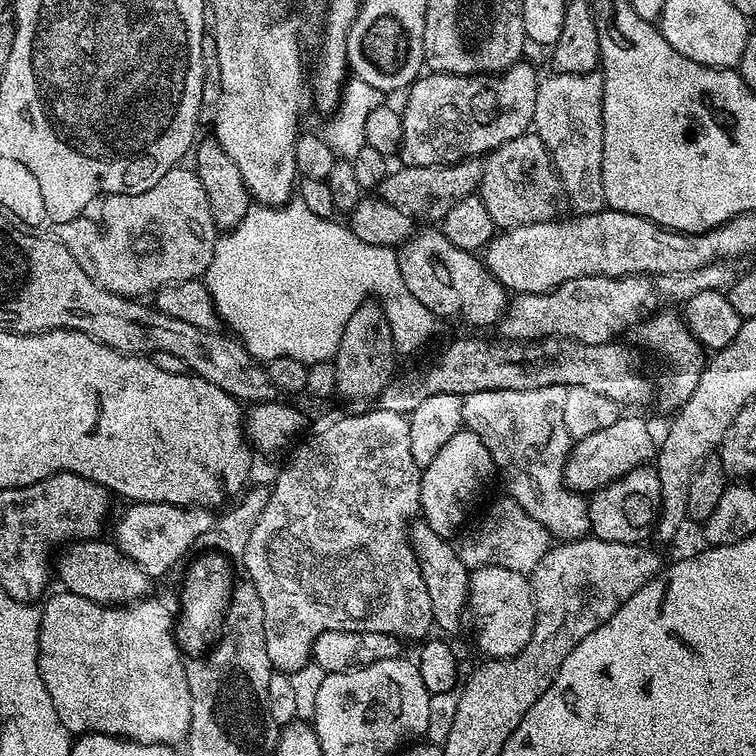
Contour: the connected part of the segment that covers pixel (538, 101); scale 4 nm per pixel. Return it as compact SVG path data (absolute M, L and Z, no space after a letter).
M553 71L539 81L534 98L534 118L532 128L534 135L542 138L546 150L550 154L552 164L560 179L563 195L568 196L568 204L573 213L589 216L595 212L603 212L606 208L604 187L602 186L602 90L604 78L599 71L583 72L582 74L566 74Z

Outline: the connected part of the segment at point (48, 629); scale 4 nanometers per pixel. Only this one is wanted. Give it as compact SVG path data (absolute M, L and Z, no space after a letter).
M67 590L59 591L56 593L53 591L43 601L40 608L40 653L38 654L38 666L42 674L42 682L50 694L50 702L54 702L54 710L58 710L58 718L62 718L62 726L66 726L66 730L70 734L97 732L107 736L119 736L126 740L137 740L140 744L179 745L179 740L181 743L187 737L192 725L192 699L190 698L190 690L186 682L186 674L184 673L186 660L174 635L173 613L168 613L167 606L159 604L158 601L152 600L153 598L137 600L135 604L127 606L109 606L106 604L95 604Z

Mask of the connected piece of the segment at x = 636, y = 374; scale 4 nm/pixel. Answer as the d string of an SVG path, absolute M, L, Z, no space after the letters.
M550 336L531 342L499 343L487 344L484 340L456 340L453 344L446 345L417 376L404 376L401 380L396 378L387 384L382 395L378 397L379 407L411 414L421 402L426 402L426 398L430 398L430 394L458 394L466 397L478 390L530 390L551 384L563 384L569 388L586 386L597 394L606 394L606 398L621 406L640 404L651 392L652 395L654 392L653 385L652 388L648 385L647 378L636 369L631 354L618 344L620 342L583 344L577 340L561 340L558 336Z

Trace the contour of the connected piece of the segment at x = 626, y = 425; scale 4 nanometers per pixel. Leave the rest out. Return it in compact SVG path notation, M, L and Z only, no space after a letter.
M622 414L618 422L605 426L595 434L586 434L586 438L573 443L562 479L572 491L591 494L630 474L630 470L645 467L653 456L654 440L652 444L652 432L648 429L647 422L640 416Z

